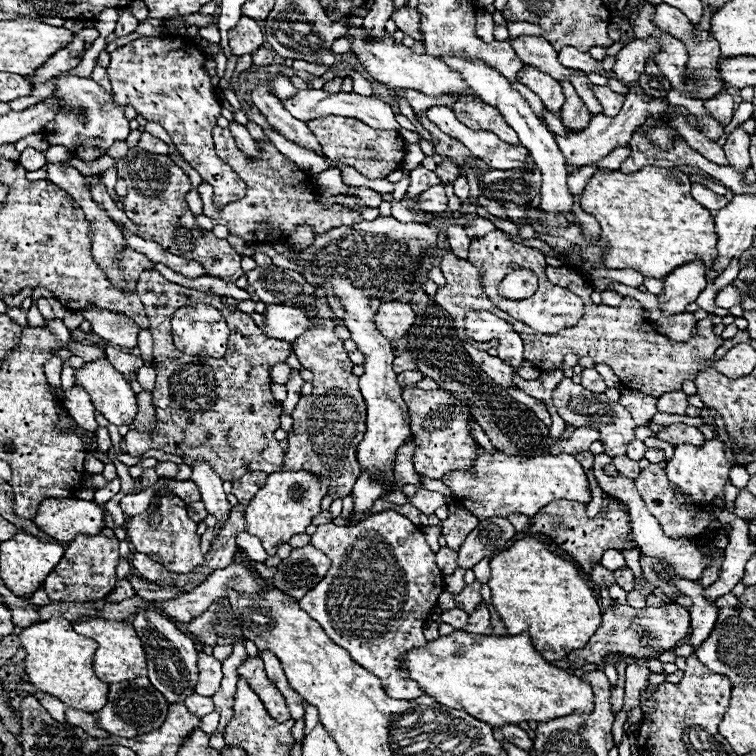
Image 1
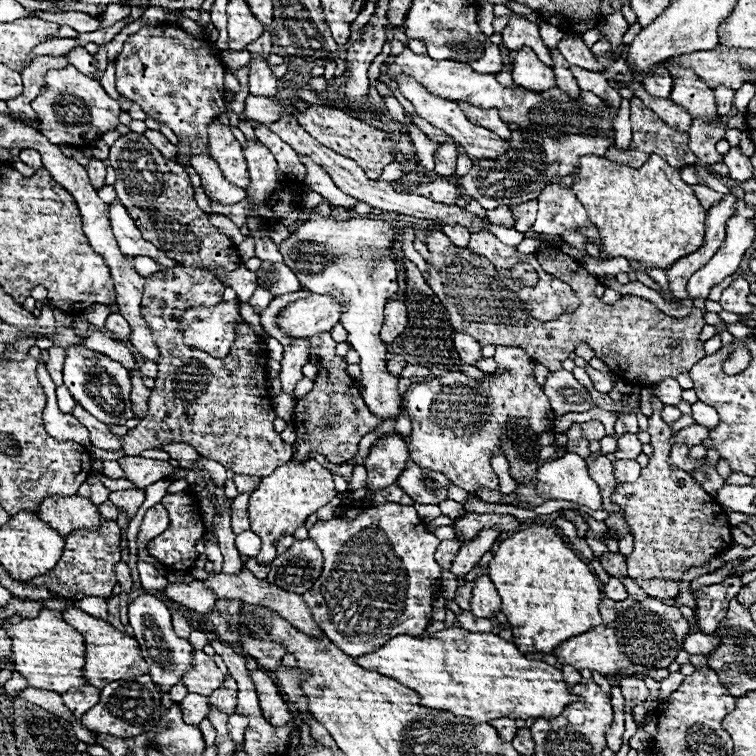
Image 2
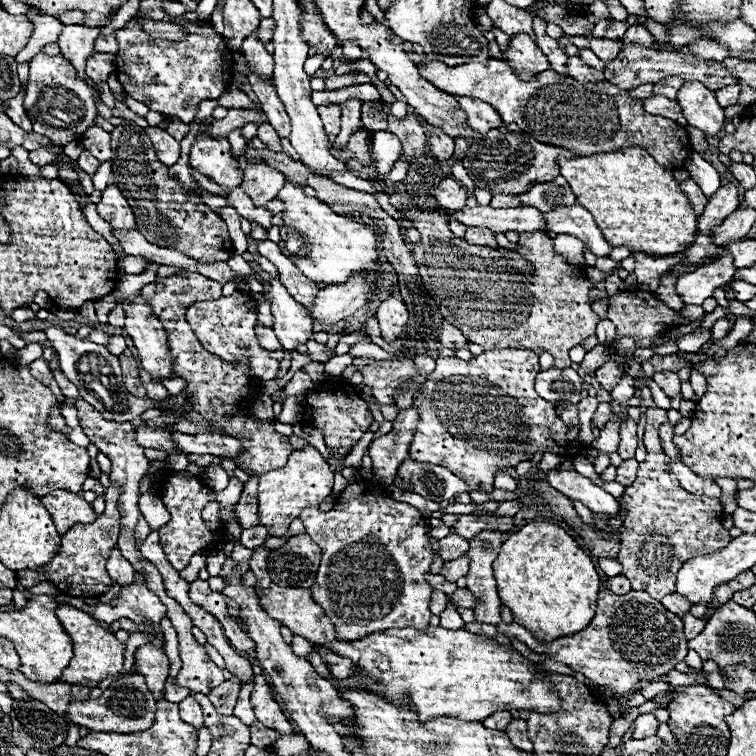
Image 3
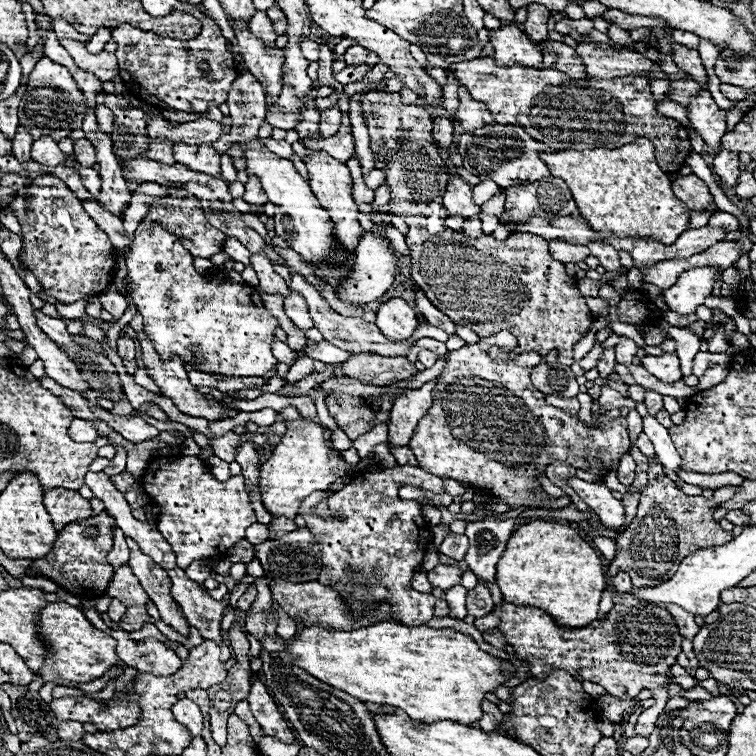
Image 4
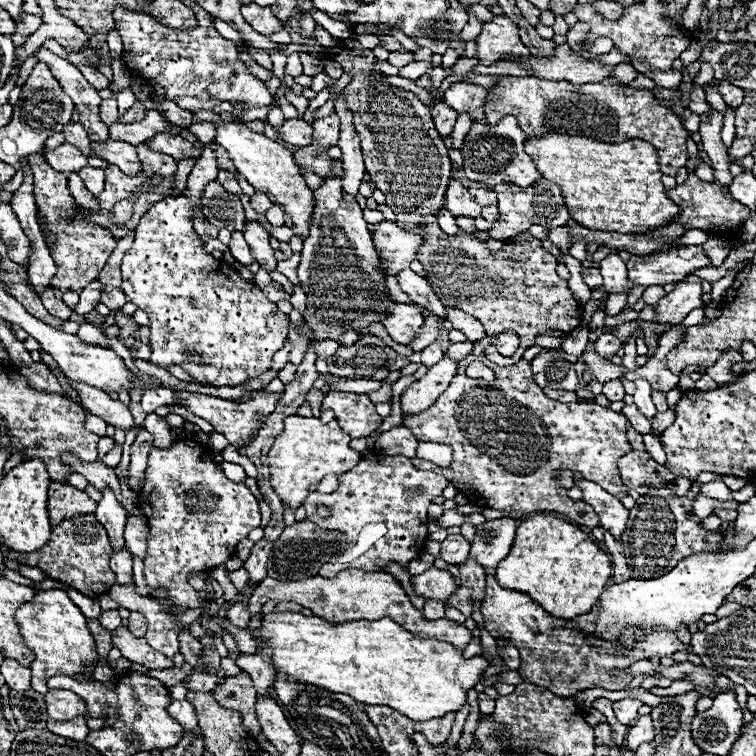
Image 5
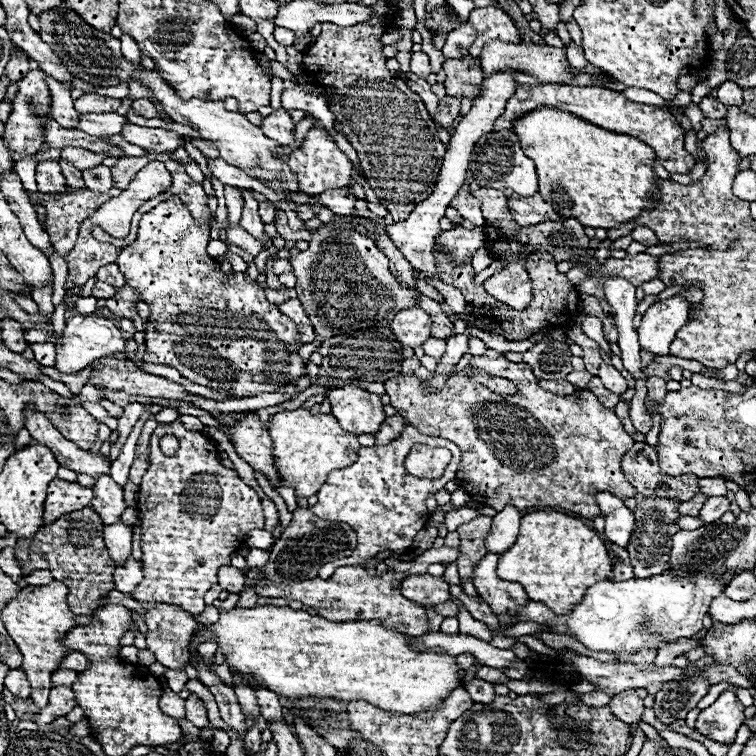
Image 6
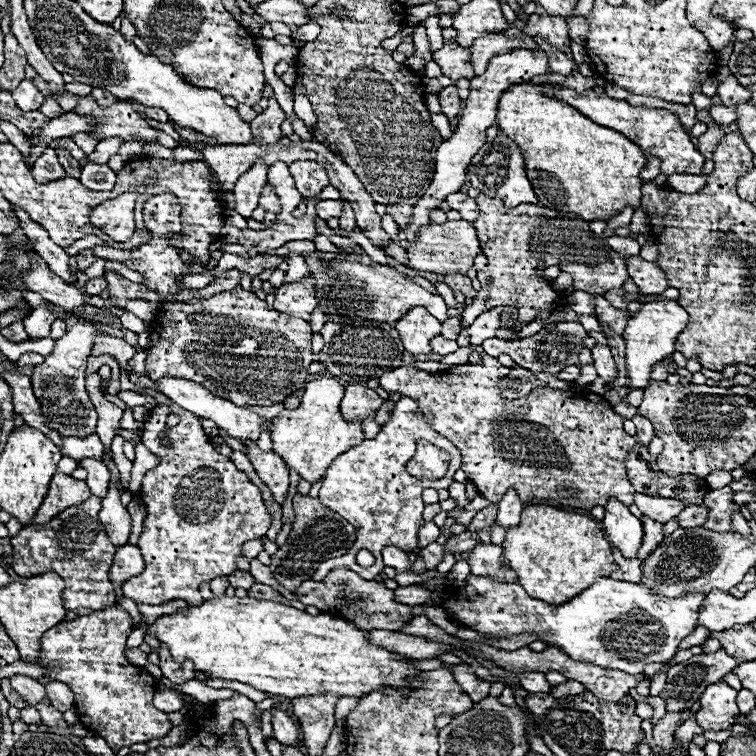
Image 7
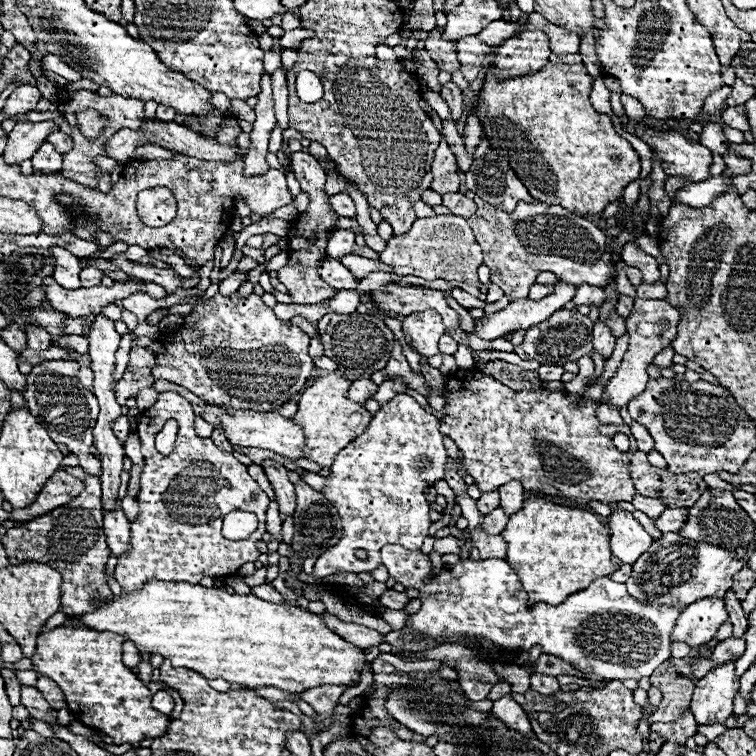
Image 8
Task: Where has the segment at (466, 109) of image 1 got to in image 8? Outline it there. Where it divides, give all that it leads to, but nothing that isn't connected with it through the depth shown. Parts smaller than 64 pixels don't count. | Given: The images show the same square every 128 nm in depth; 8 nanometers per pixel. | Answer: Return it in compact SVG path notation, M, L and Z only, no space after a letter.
M440 28L428 34L426 38L426 50L432 56L432 60L438 64L440 70L444 72L456 72L460 70L460 62L456 58L456 44L450 40L444 40Z

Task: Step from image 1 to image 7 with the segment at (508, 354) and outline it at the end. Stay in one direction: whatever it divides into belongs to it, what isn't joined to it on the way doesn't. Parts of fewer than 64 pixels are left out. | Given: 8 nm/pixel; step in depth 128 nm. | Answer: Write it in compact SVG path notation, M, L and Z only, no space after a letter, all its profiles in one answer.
M482 354L478 364L454 366L450 372L442 374L428 374L412 366L400 366L382 374L380 386L388 394L400 394L402 398L412 398L418 402L418 408L430 428L452 440L462 452L462 470L466 472L468 480L474 482L478 492L494 504L498 504L508 490L516 490L522 502L542 498L562 506L592 510L594 506L604 506L606 500L614 496L622 504L630 506L636 490L626 478L624 456L628 448L636 444L636 438L624 432L624 418L618 416L600 394L594 394L584 386L572 386L568 390L540 386L524 398L506 400L498 394L496 382L508 376L508 370L510 368L502 366L498 358Z

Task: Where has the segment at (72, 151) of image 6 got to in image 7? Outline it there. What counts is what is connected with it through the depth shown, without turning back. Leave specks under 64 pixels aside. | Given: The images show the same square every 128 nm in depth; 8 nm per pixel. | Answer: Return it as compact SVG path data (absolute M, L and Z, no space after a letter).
M104 138L92 154L88 154L88 162L92 164L106 164L114 154L118 154L118 146L122 144L120 138Z

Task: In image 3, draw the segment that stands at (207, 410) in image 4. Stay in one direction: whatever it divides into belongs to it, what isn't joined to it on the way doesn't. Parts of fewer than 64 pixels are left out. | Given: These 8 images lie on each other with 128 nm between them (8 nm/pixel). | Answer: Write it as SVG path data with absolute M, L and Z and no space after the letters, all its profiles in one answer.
M142 292L134 300L120 300L120 304L126 312L126 332L138 350L142 368L160 378L174 378L172 354L162 324L154 318Z

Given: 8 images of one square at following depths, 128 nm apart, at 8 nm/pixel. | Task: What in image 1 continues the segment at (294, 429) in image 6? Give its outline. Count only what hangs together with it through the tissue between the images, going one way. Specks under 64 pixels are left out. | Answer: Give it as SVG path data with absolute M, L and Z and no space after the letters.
M304 470L270 474L264 488L260 488L260 492L244 510L248 532L260 538L268 556L274 556L282 544L290 542L294 534L302 534L306 526L312 524L312 518L320 514L320 502L326 490L328 490L328 478L318 480L314 474L304 472Z

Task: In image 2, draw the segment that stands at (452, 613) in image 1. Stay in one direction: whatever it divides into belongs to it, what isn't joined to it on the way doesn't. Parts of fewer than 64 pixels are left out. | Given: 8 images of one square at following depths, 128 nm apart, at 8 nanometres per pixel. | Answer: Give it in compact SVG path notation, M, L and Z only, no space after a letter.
M468 610L460 612L456 618L458 618L460 628L464 628L468 632L490 632L492 630L492 622L488 618L476 618Z

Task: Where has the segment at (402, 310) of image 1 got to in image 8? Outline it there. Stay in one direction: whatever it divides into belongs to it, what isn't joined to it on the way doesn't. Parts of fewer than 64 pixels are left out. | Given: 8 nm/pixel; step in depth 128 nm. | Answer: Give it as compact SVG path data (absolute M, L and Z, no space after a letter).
M434 310L412 312L402 320L402 330L410 338L412 348L424 358L438 354L438 338L446 332L440 314Z

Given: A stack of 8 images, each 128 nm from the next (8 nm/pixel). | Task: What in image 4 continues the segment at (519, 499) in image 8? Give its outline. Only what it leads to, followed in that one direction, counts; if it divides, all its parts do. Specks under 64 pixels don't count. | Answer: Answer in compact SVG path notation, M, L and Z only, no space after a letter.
M514 520L468 522L466 536L470 540L470 546L464 562L476 574L476 578L494 582L496 564L512 532L514 532Z

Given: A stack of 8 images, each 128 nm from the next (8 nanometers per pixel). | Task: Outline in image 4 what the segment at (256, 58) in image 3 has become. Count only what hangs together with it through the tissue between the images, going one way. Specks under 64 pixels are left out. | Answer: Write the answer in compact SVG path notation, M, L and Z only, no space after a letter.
M256 12L256 16L250 20L248 28L250 28L252 36L256 36L256 38L260 38L264 42L266 48L272 48L272 44L276 40L276 34L274 34L274 28L272 28L266 12Z

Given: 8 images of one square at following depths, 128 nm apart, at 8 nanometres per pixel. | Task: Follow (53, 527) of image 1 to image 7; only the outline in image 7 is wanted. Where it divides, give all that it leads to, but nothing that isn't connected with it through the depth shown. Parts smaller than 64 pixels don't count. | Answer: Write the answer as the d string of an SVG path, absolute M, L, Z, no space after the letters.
M54 474L50 482L50 490L42 506L38 508L34 522L44 524L54 516L58 516L62 510L82 504L88 498L90 498L90 488L82 480L74 480L72 476L66 476L66 474Z

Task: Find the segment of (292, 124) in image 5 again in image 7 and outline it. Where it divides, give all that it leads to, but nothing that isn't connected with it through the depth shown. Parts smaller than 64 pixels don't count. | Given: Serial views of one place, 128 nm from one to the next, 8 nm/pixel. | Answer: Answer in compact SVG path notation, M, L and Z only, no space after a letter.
M274 98L268 100L268 108L258 114L250 124L252 124L252 134L256 144L274 144L280 142L282 138L282 122L286 120L286 114L278 106Z

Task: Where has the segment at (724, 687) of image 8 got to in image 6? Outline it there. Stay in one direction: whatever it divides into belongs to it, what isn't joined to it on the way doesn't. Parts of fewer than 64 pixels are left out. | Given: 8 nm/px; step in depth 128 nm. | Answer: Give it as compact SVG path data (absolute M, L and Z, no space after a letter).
M726 690L718 696L714 704L704 708L696 720L696 730L708 740L720 744L732 744L736 732L744 722L744 706L738 702L736 694Z

